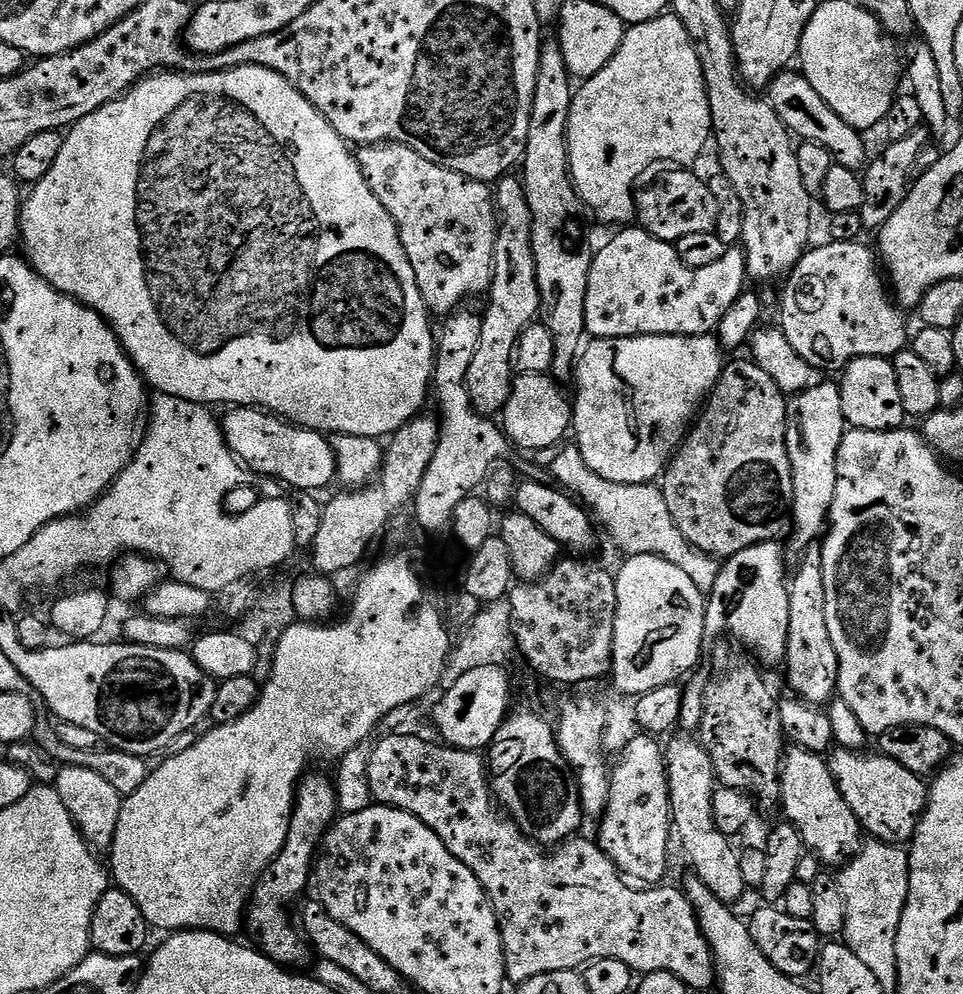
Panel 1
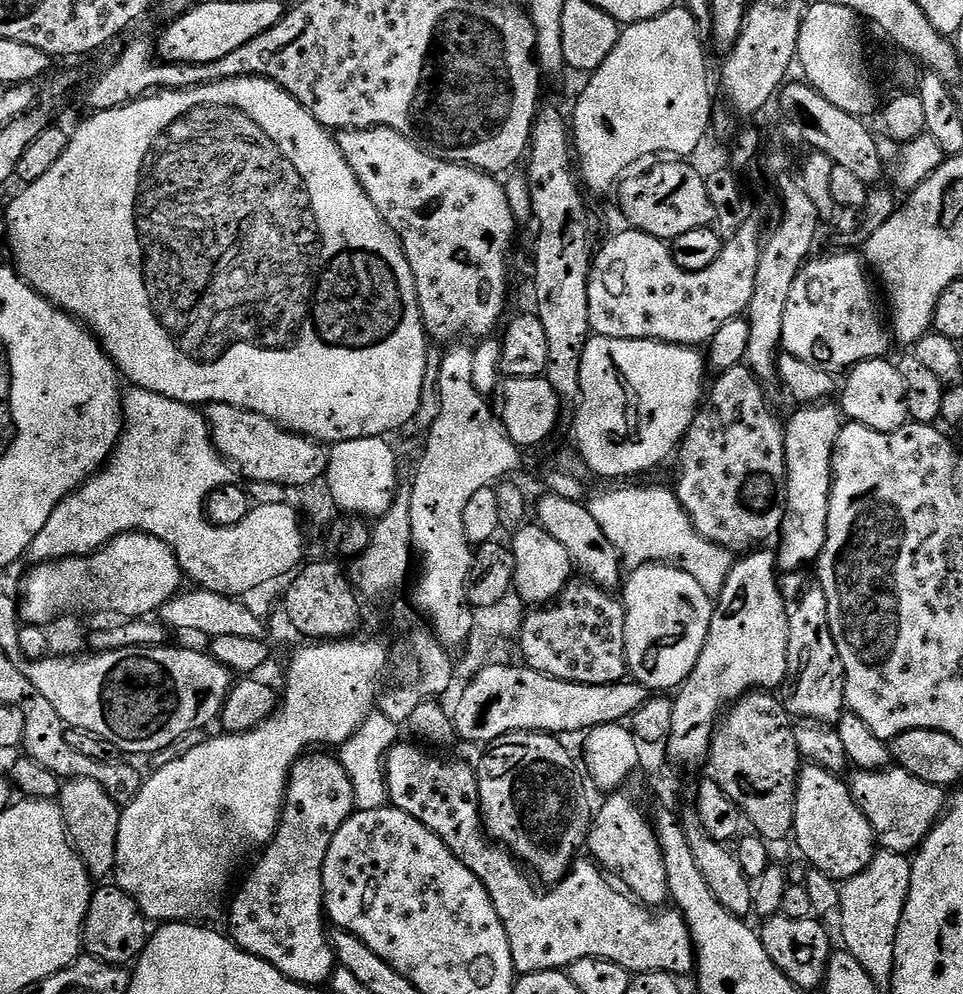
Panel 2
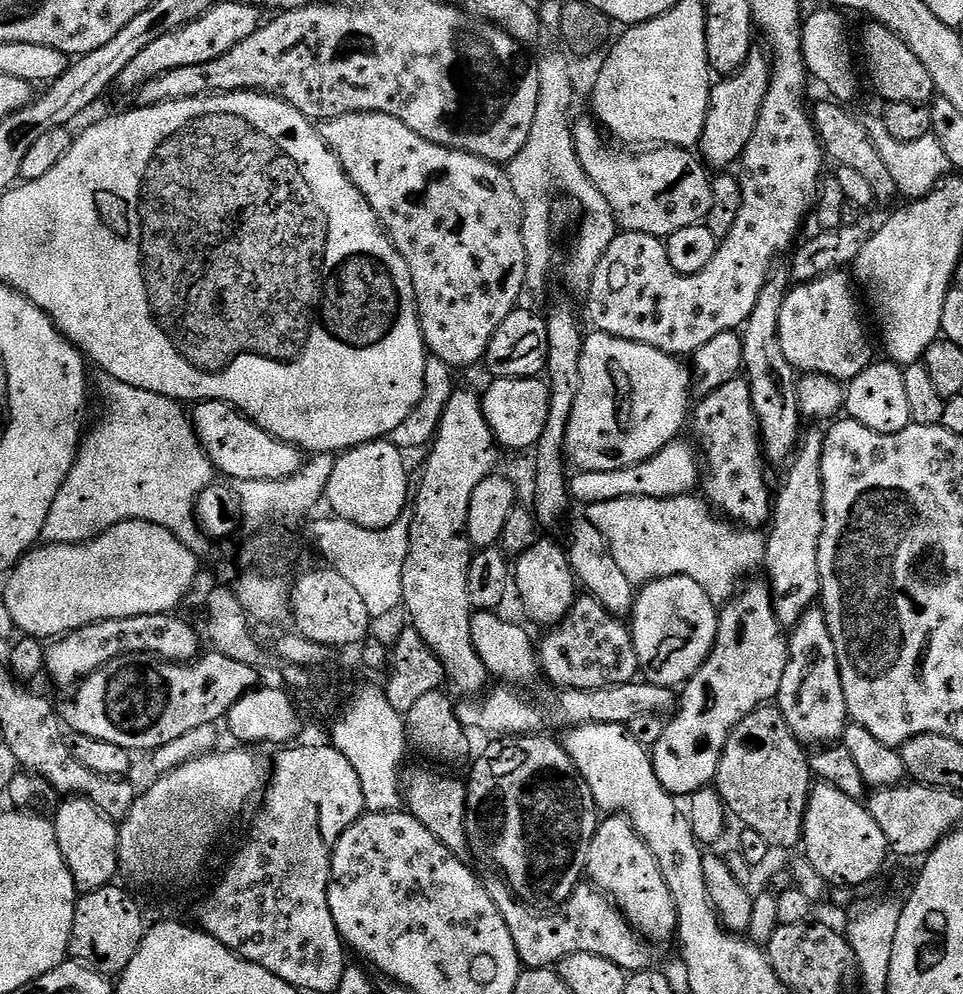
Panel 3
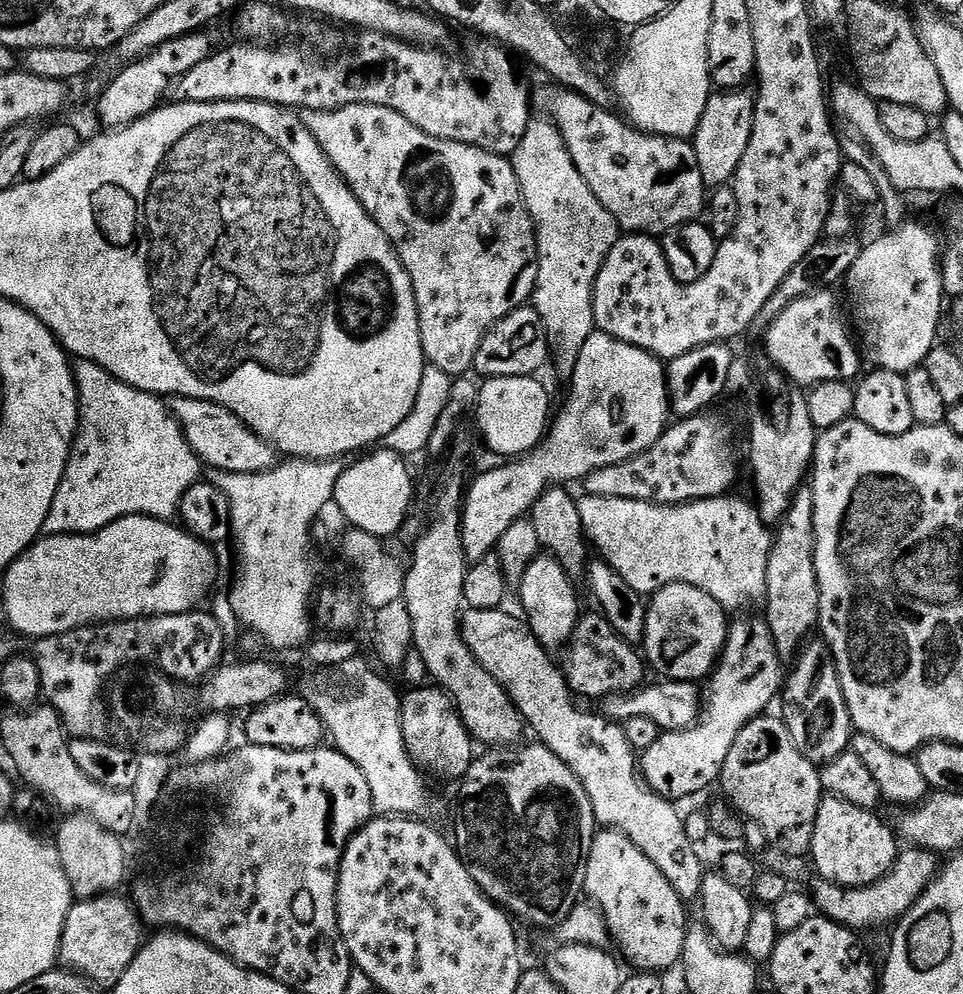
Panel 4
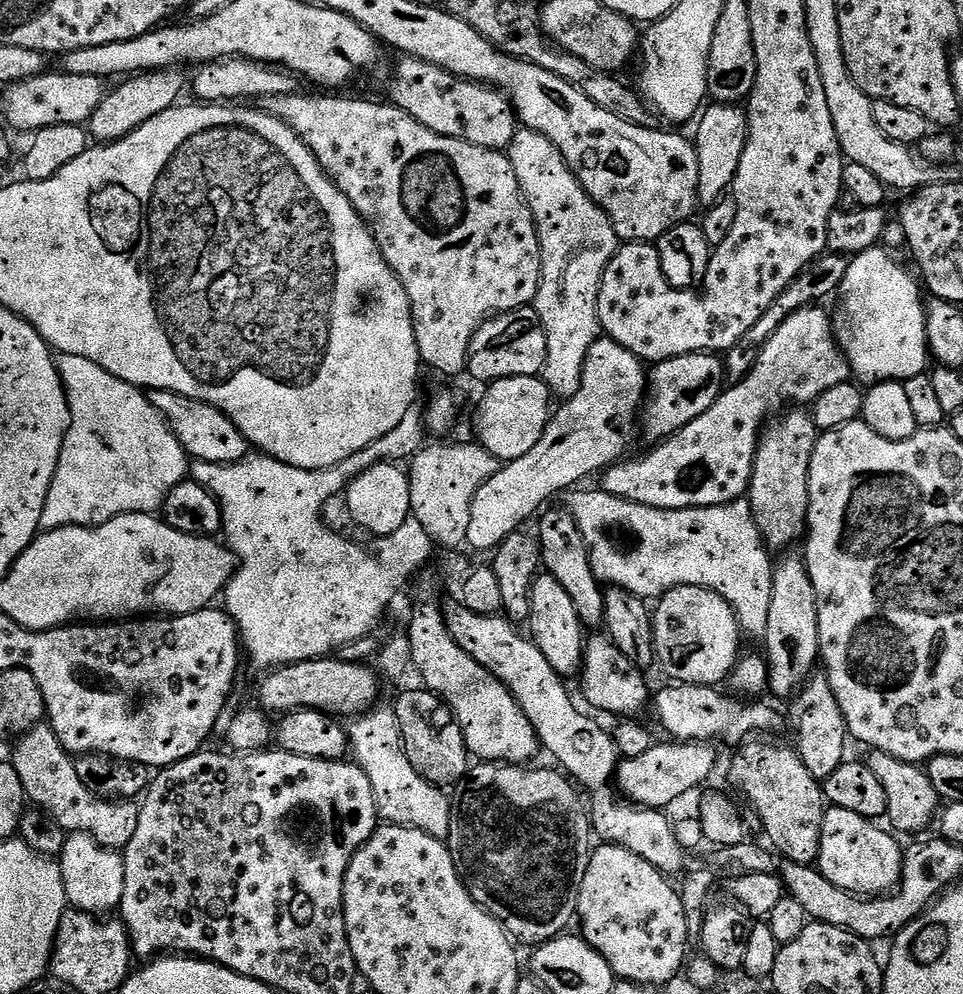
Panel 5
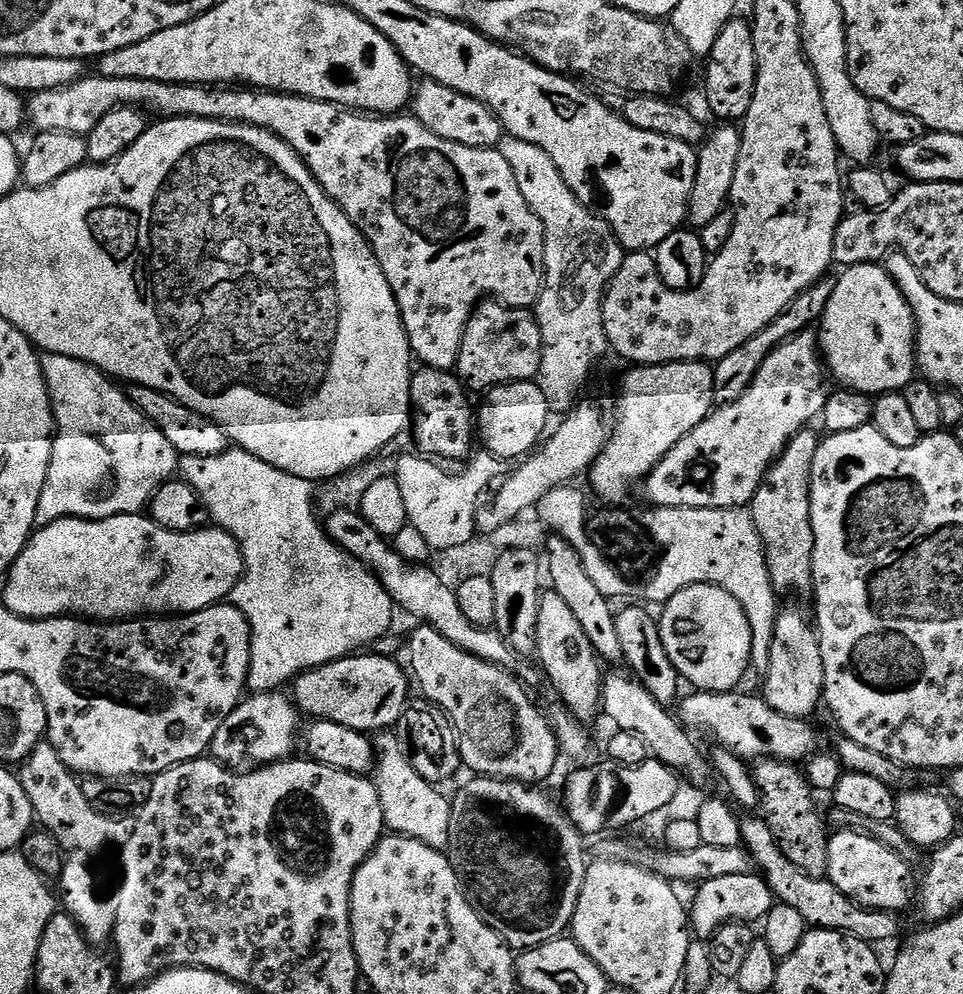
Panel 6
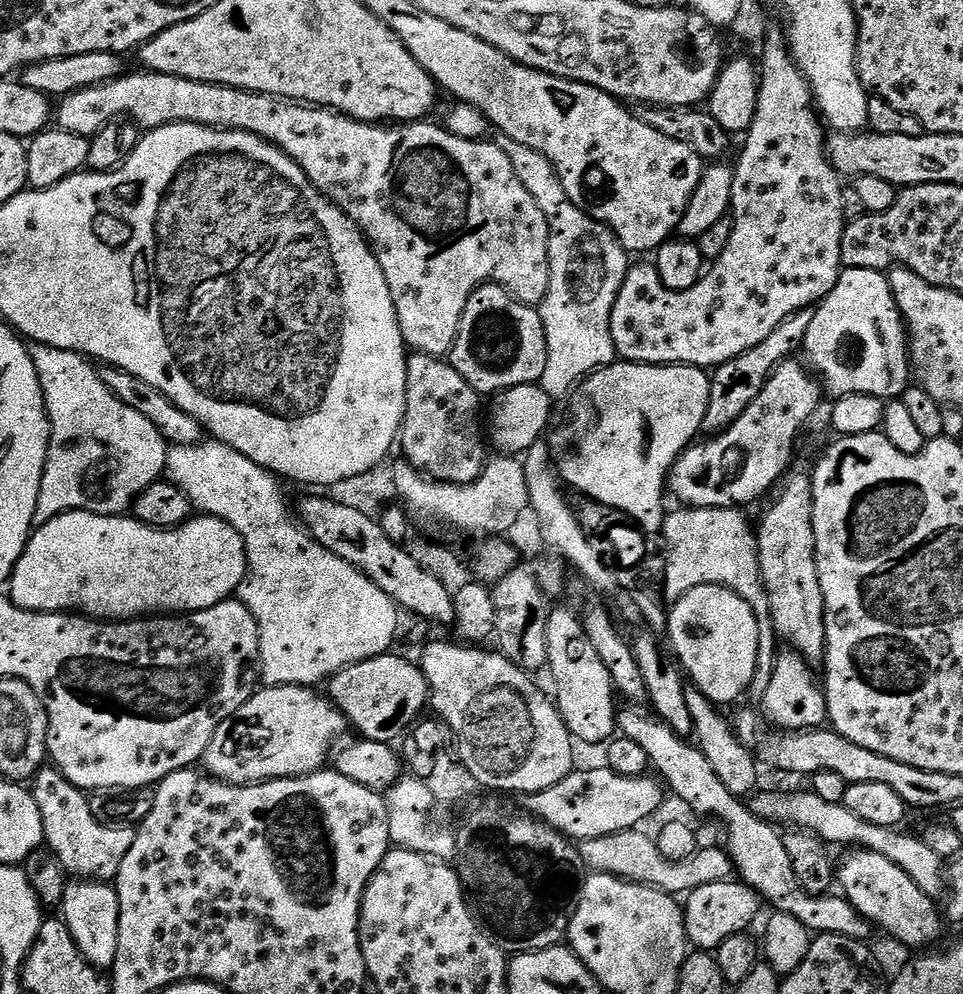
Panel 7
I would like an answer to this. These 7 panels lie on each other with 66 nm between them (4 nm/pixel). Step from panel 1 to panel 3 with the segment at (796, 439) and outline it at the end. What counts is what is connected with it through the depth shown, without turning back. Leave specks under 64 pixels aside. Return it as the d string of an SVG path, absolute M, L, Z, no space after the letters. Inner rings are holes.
M823 431L803 433L802 439L787 465L788 474L784 478L784 485L778 488L778 495L774 500L770 527L766 532L766 554L762 565L763 571L768 571L766 583L772 589L772 605L778 622L785 629L795 628L796 623L820 599L820 563L818 550L822 542L824 529L824 483L822 482L822 454L824 453Z

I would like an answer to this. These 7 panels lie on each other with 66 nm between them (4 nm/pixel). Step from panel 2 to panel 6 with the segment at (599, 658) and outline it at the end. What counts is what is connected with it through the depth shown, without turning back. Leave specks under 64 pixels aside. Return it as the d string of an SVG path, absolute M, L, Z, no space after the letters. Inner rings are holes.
M627 671L608 672L604 677L604 687L602 689L602 712L608 715L616 723L615 727L621 732L638 734L638 738L643 738L648 744L649 753L655 759L661 760L668 768L681 770L685 768L688 776L696 784L704 784L710 776L710 760L707 755L700 753L700 748L695 744L693 733L680 723L675 715L672 716L665 705L659 704Z

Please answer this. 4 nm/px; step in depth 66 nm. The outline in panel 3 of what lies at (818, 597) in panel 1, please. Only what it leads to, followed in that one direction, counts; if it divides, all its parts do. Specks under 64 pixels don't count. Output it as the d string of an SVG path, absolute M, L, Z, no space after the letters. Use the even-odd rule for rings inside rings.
M814 606L806 610L795 628L788 636L788 661L786 674L782 674L782 686L778 690L775 703L780 709L786 726L794 738L805 746L832 746L843 741L844 732L850 725L846 694L842 690L842 674L838 666L838 650L834 650L834 638L830 638L830 626L826 626L826 614L823 607Z

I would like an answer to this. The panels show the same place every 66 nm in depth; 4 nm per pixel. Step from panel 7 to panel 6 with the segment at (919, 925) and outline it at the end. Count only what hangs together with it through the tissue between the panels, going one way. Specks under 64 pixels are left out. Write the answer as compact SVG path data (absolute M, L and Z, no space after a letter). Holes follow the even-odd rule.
M836 830L828 837L828 853L830 854L830 866L828 867L827 879L832 881L842 894L852 897L856 903L864 908L873 908L875 912L891 912L900 914L903 908L913 907L914 893L918 884L912 881L912 868L905 857L899 856L890 846L870 838L865 832L854 832L851 830Z

